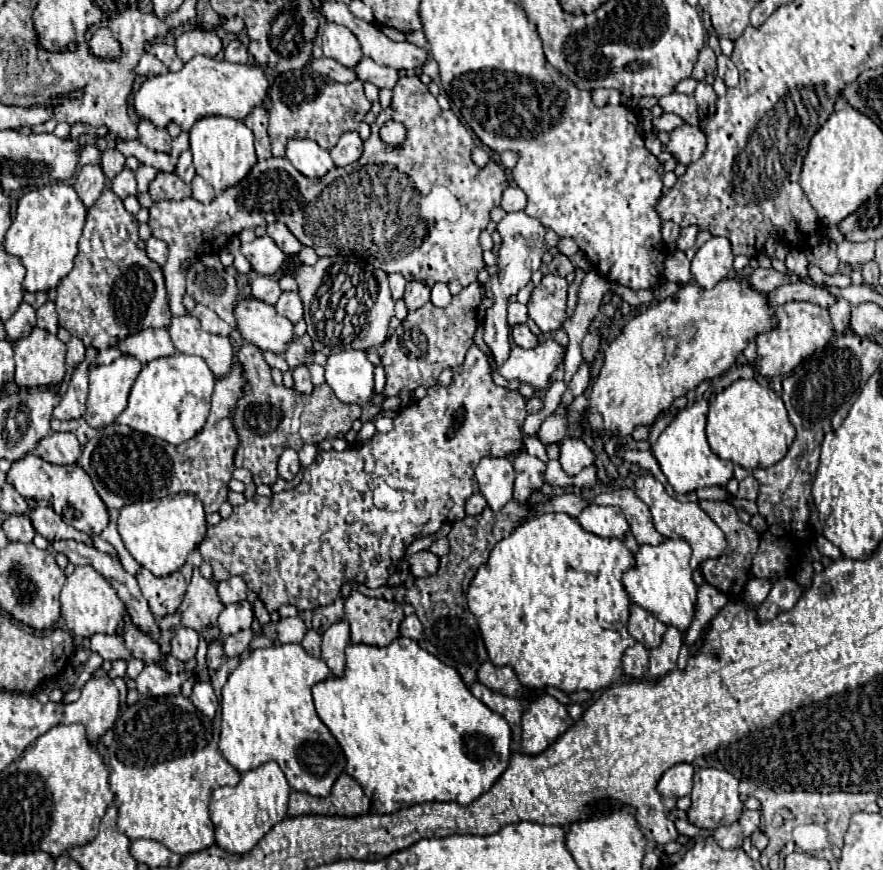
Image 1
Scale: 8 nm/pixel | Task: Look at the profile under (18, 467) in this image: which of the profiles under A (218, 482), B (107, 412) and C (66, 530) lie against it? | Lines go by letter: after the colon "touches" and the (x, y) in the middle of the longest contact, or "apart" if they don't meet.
A: touches (93, 485)
B: apart
C: touches (69, 524)

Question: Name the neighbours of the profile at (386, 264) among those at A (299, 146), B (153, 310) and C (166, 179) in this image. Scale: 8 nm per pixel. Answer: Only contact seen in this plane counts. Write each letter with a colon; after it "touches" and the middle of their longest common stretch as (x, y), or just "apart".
A: touches (304, 174)
B: touches (166, 292)
C: touches (172, 200)

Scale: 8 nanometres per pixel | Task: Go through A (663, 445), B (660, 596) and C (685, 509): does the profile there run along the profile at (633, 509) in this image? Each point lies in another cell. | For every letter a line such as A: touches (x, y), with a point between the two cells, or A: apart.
A: apart
B: touches (651, 544)
C: touches (650, 513)

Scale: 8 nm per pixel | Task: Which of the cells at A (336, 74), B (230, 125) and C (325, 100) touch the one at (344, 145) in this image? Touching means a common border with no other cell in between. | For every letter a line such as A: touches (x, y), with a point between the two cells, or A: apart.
A: apart
B: apart
C: touches (340, 136)

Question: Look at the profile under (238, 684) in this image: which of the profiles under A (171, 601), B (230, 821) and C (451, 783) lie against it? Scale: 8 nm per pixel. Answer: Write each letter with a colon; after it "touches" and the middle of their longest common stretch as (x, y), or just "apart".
A: apart
B: touches (278, 766)
C: touches (325, 724)

